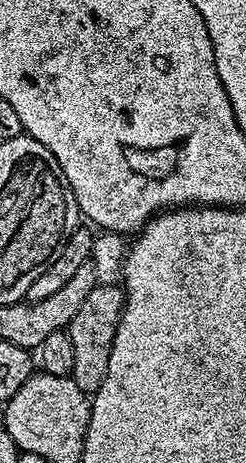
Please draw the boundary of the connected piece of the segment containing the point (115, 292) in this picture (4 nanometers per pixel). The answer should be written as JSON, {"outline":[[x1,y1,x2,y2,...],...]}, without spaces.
{"outline":[[120,284,98,285,87,295,87,300,79,307,75,319,71,319,67,332,75,350,75,367,71,374,75,387,87,394,99,391,107,375,107,363,111,363,111,347,115,343,115,331,119,327,121,313,125,309,125,290]]}

